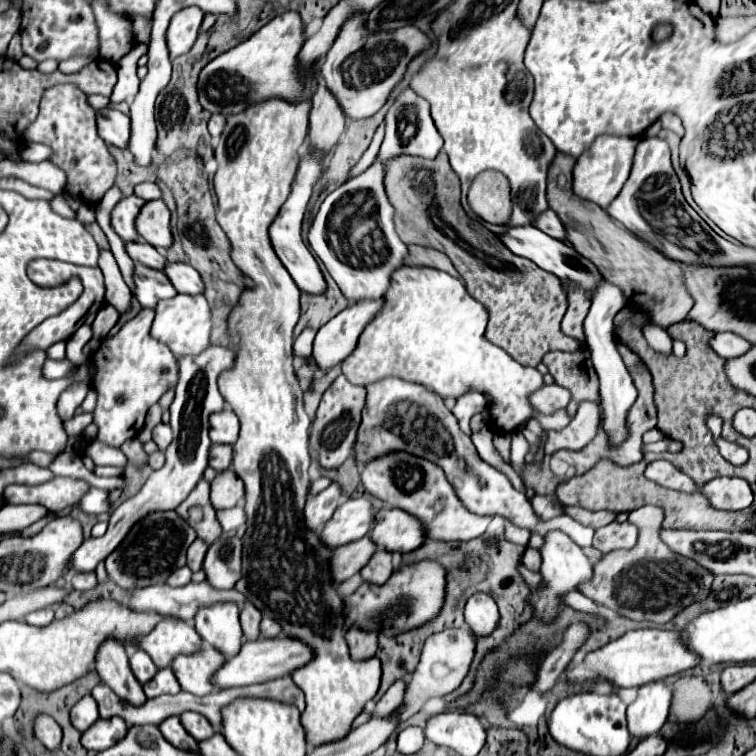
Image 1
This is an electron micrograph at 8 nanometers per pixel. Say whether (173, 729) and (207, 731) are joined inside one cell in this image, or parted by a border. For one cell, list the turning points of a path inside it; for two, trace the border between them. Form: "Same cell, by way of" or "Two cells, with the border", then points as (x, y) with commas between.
Two cells, with the border (179, 717), (185, 730), (198, 743)

